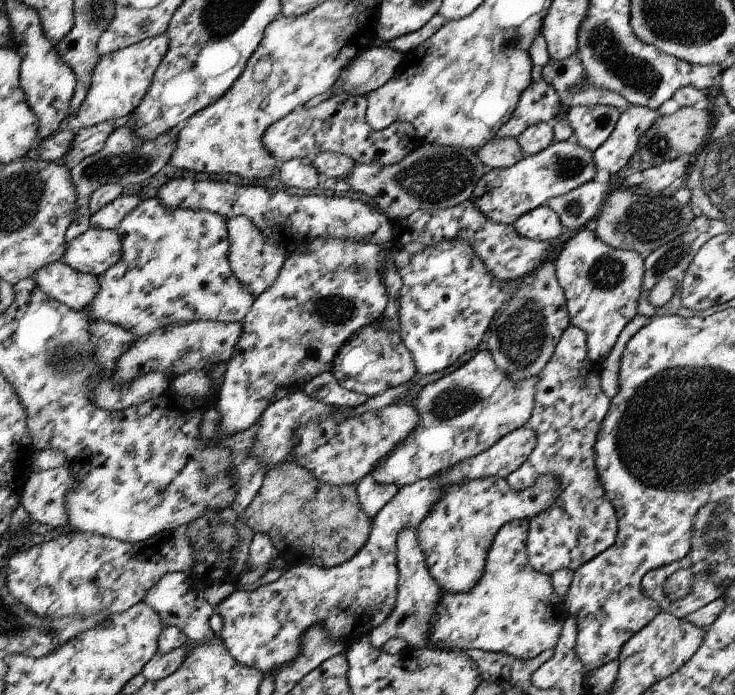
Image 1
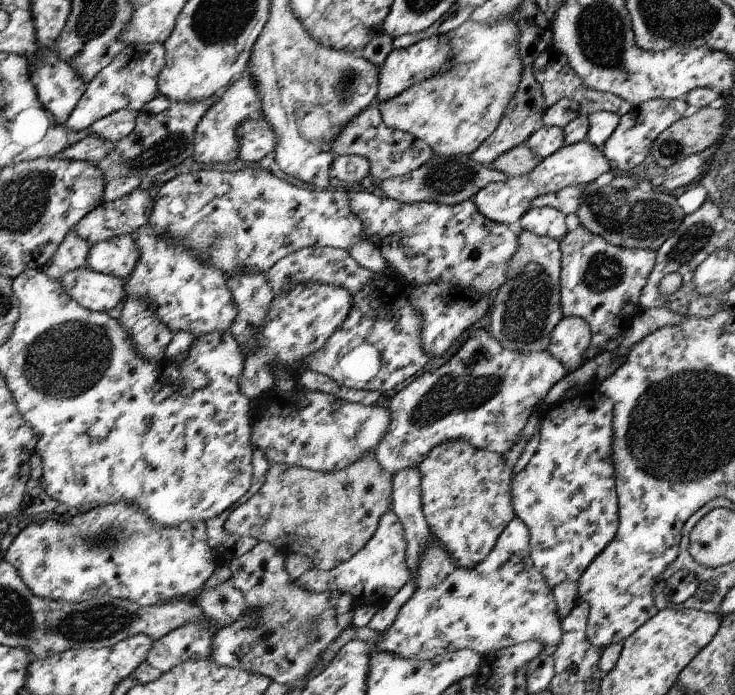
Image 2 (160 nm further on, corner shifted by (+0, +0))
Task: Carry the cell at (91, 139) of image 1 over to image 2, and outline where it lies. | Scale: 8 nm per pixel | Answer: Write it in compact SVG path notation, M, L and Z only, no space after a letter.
M122 109L97 120L92 127L89 127L92 135L98 135L107 141L119 141L128 136L137 123L137 116L140 111Z

